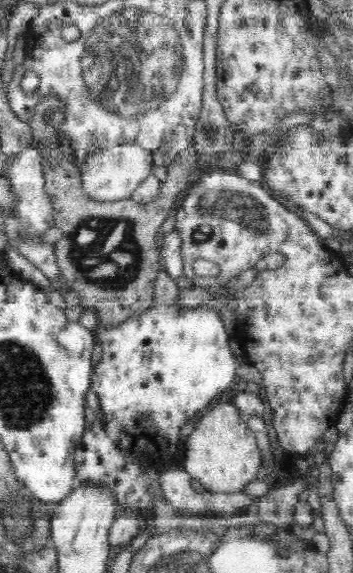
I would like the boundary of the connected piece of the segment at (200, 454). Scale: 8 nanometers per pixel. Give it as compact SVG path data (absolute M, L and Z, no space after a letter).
M214 403L202 414L195 428L185 440L182 468L192 479L200 482L201 489L209 493L240 493L242 488L257 480L263 453L236 405Z

